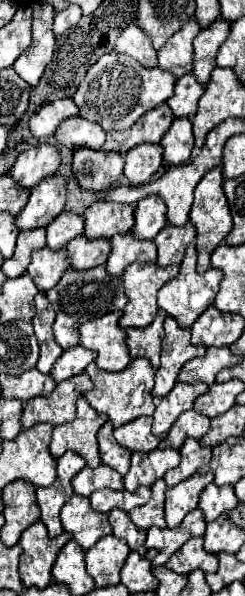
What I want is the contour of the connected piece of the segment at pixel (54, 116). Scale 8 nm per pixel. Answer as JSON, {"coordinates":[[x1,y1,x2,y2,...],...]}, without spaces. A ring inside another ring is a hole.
{"coordinates":[[57,99,53,103,47,103,43,105,29,121,29,127,31,127,31,133,37,137,37,139,43,139,43,137,51,137,57,129,57,125,67,119,67,117,73,117,77,115,77,105,73,103,73,99]]}

